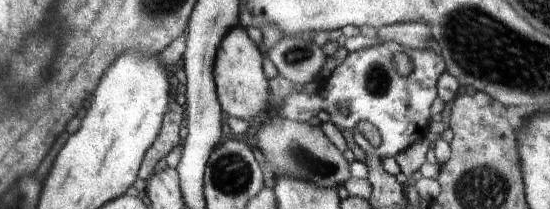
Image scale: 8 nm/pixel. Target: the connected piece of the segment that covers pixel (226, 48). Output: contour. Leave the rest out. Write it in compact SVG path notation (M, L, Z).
M238 23L232 26L222 39L220 48L216 52L216 58L214 58L213 71L216 94L227 116L248 119L266 110L270 88L268 88L269 80L262 72L262 56L256 44L246 36L246 32Z

